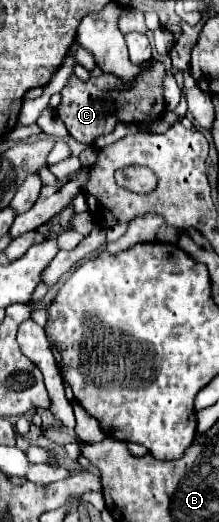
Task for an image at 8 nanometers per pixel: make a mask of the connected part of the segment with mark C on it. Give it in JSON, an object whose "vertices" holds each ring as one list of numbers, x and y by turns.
{"vertices":[[152,58,150,62,152,62,150,68,142,70,142,74,138,74,138,78,130,82,130,86,126,86,126,82,122,82,120,78,114,78,112,74,102,74,98,78,90,78,88,82,82,82,76,76,72,76,64,86,64,90,60,92,62,102,58,106,58,118,62,118,72,138,84,142,86,146,92,146,94,138,112,132,116,122,148,124,160,120,162,112,166,110,162,84,166,68,158,58]]}

